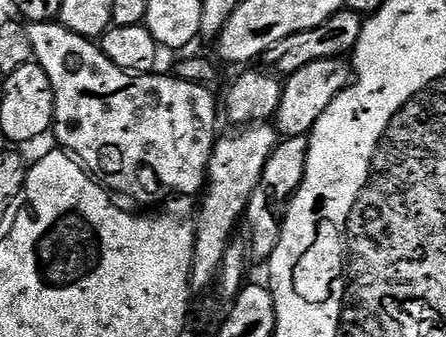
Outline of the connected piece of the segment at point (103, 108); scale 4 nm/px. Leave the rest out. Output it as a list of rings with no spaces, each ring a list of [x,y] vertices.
[[[58,21],[49,23],[27,23],[29,29],[29,41],[33,41],[34,62],[45,69],[49,81],[53,85],[55,94],[55,122],[53,124],[53,135],[59,138],[58,146],[62,150],[70,153],[98,182],[107,188],[108,192],[116,196],[128,195],[131,199],[136,199],[139,203],[151,203],[159,194],[163,187],[168,187],[171,191],[176,191],[179,195],[198,196],[204,190],[207,181],[207,168],[211,165],[211,154],[217,142],[215,135],[215,122],[221,119],[221,111],[215,108],[215,95],[210,86],[204,85],[198,81],[190,79],[180,79],[174,74],[159,75],[160,73],[148,73],[145,75],[136,75],[129,71],[123,71],[109,57],[105,57],[102,46],[98,42],[86,39],[83,35],[78,35],[64,27]]]

